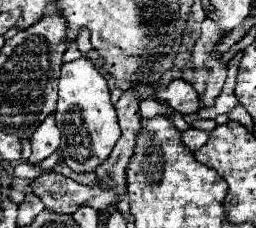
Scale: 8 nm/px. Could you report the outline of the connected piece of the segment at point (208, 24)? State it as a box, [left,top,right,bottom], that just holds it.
[182,17,228,107]

